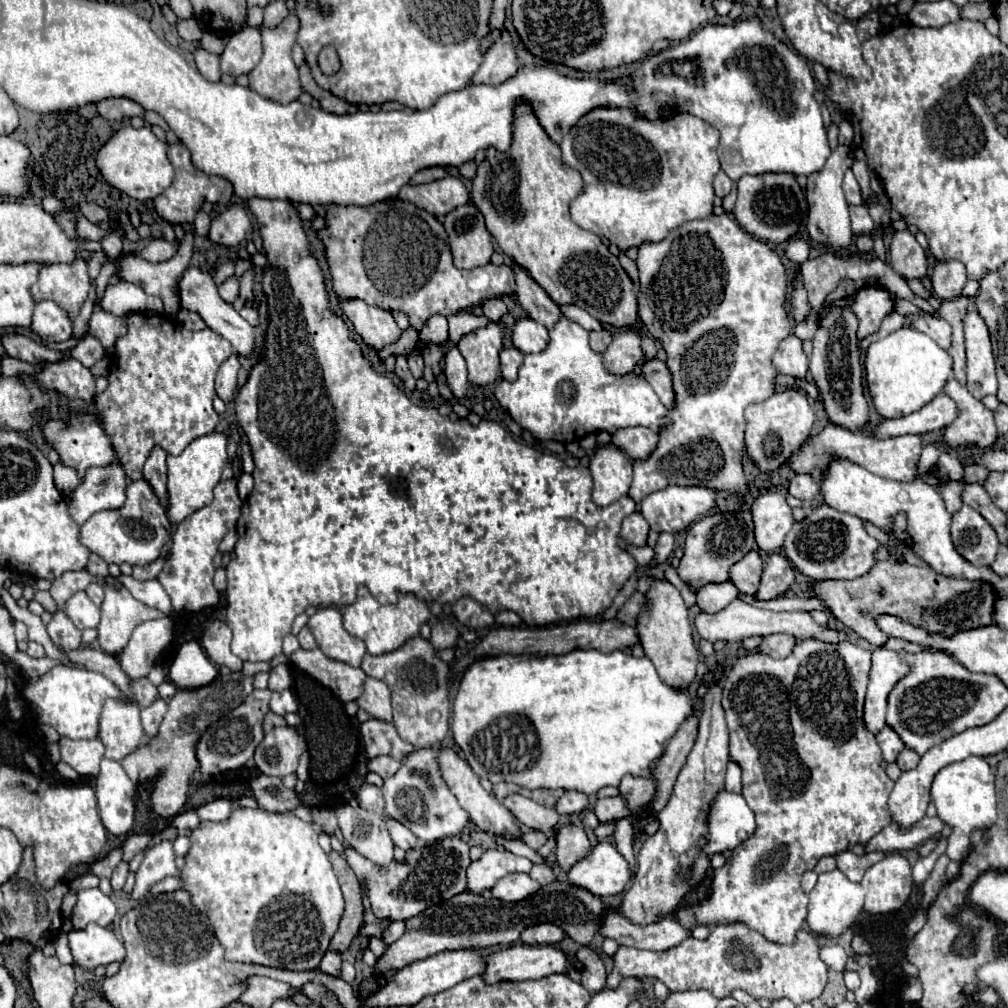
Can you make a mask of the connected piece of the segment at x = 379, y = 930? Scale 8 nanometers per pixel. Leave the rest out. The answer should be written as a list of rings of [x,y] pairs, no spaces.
[[[382,920],[382,922],[376,922],[376,924],[364,924],[362,926],[362,934],[368,934],[368,936],[378,936],[378,938],[382,938],[382,934],[384,934],[384,930],[388,928],[388,920]]]

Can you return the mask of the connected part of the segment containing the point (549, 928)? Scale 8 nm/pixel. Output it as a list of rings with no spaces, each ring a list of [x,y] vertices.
[[[538,924],[536,928],[526,928],[520,942],[530,946],[554,946],[564,938],[566,934],[562,928],[556,928],[554,924]]]

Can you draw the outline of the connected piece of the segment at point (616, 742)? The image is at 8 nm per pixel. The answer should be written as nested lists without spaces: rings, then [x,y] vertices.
[[[572,650],[562,656],[538,656],[538,654],[500,654],[500,656],[484,656],[474,660],[462,674],[454,704],[452,704],[452,734],[454,742],[460,746],[464,752],[470,768],[478,778],[486,778],[492,784],[500,782],[514,782],[518,786],[524,786],[528,790],[538,790],[538,788],[562,788],[562,790],[580,790],[586,794],[596,794],[604,786],[618,786],[620,780],[626,774],[634,776],[652,776],[648,770],[648,764],[652,760],[658,760],[664,752],[664,744],[676,734],[676,728],[680,722],[692,714],[696,704],[696,696],[692,692],[680,692],[668,688],[656,674],[654,664],[648,658],[634,658],[628,652],[612,652],[612,654],[602,654],[600,650]]]

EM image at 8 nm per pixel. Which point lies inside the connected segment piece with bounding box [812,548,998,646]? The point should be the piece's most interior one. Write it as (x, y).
(944, 603)

